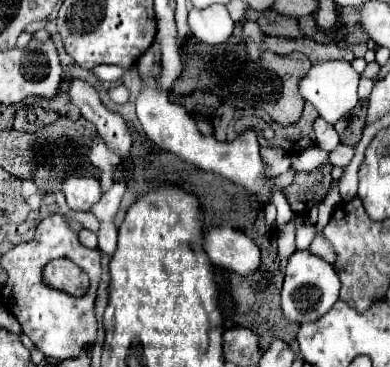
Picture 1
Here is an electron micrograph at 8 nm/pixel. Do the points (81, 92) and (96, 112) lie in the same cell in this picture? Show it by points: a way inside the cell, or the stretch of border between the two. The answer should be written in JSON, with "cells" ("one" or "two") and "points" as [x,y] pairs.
{"cells":"one","points":[[93,103]]}

